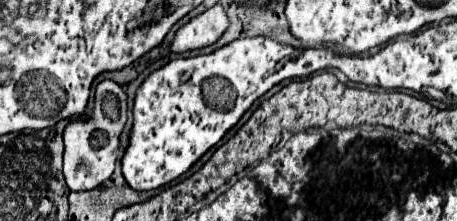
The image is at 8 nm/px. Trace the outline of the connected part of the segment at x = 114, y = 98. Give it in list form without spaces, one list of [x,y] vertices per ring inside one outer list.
[[[101,80],[95,88],[93,110],[85,118],[73,118],[63,132],[65,142],[65,162],[63,174],[71,190],[91,190],[103,184],[115,170],[115,160],[119,154],[119,134],[127,120],[127,96],[123,86],[113,80]]]

